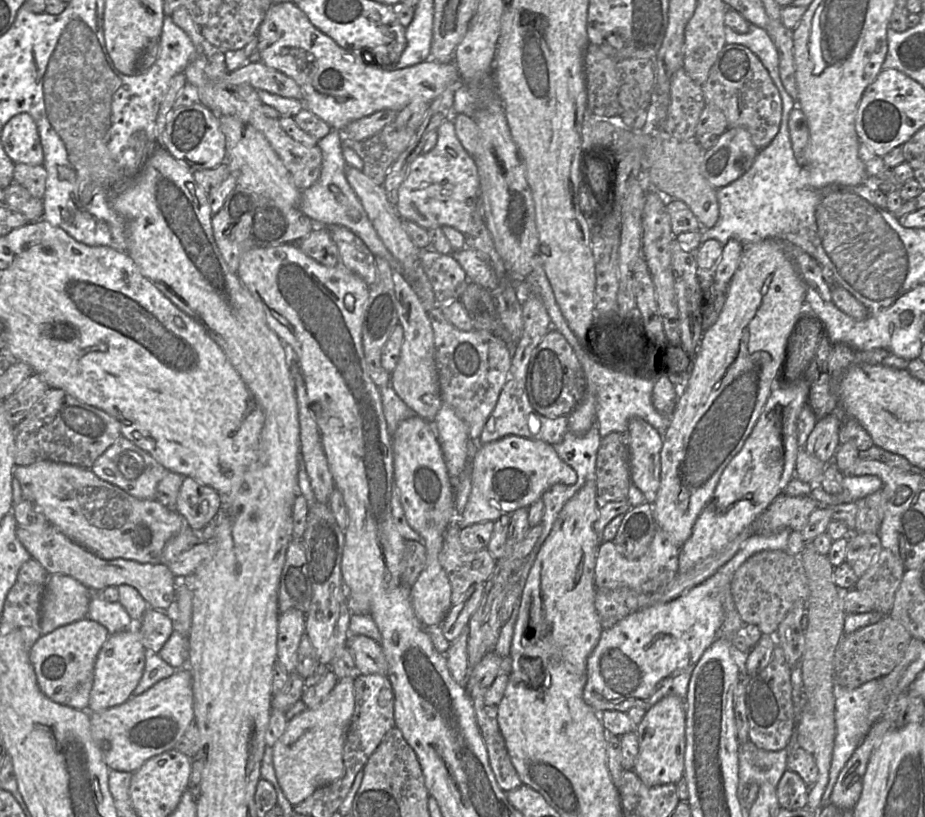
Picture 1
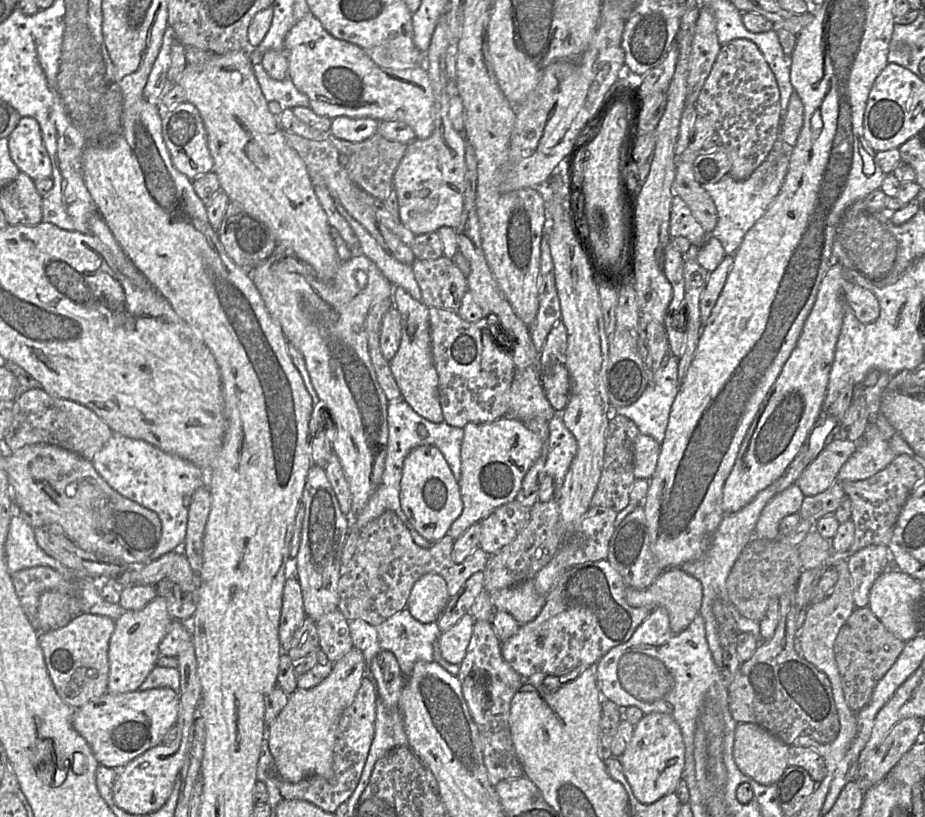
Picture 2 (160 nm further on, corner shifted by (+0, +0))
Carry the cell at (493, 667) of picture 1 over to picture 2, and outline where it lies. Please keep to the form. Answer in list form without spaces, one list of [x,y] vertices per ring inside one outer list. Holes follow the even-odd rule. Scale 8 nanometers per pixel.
[[[607,559],[585,562],[566,569],[559,576],[552,591],[546,596],[545,604],[537,617],[520,625],[517,632],[501,644],[503,659],[523,679],[561,676],[573,670],[578,670],[580,674],[589,666],[595,667],[611,648],[626,642],[651,612],[647,608],[632,607],[628,604],[626,601],[628,587]]]

